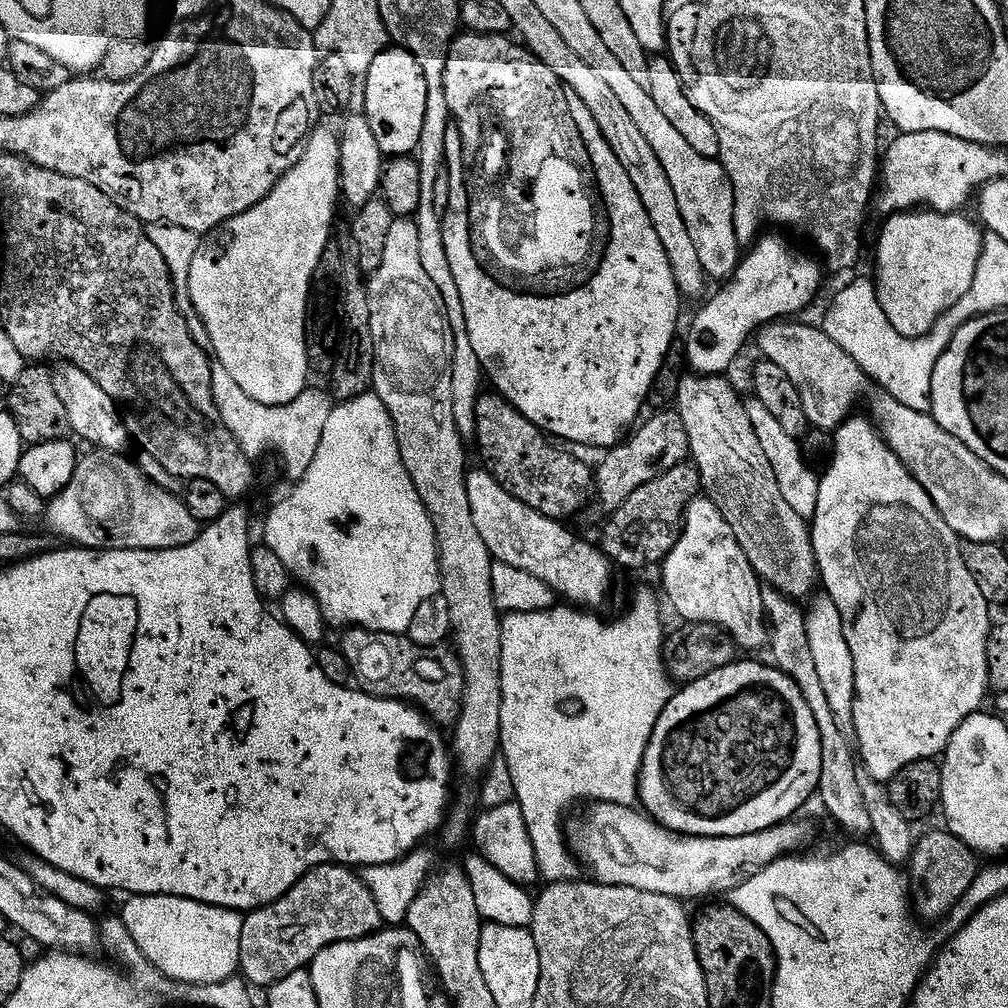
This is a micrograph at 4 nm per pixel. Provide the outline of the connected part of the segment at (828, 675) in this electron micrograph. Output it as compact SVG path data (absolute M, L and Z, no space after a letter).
M827 594L819 595L813 595L807 601L809 604L806 604L806 642L810 642L810 655L814 658L818 679L822 682L822 690L826 690L826 698L830 702L833 714L836 715L838 726L848 734L852 732L854 658L850 654L850 646L846 646L846 634L842 630L842 614L838 614L838 606L834 606Z

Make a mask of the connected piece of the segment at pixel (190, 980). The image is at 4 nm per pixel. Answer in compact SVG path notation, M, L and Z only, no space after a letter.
M132 894L127 897L124 909L118 912L130 938L138 950L169 980L181 980L187 984L209 984L222 982L237 971L241 963L238 958L238 942L242 934L243 915L235 908L219 908L203 904L185 896L150 896Z

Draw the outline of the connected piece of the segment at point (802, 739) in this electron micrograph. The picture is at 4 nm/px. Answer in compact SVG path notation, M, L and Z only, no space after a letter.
M737 658L718 670L710 670L710 674L702 678L687 681L673 691L662 714L658 714L658 722L654 722L654 730L644 747L638 777L638 800L641 805L644 803L643 811L670 832L685 836L737 836L783 824L785 820L795 817L795 812L816 792L820 773L821 738L814 714L810 714L810 706L806 706L806 698L802 698L796 683L771 663L759 664L756 660Z

